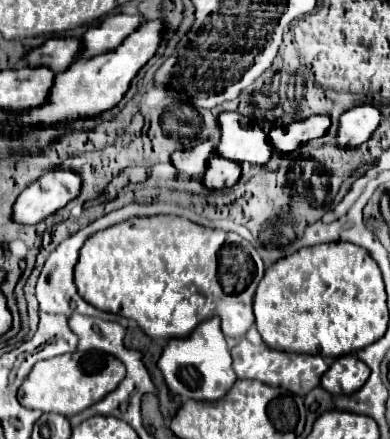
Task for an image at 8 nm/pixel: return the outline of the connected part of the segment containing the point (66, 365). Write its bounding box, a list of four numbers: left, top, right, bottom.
[18,351,126,417]

